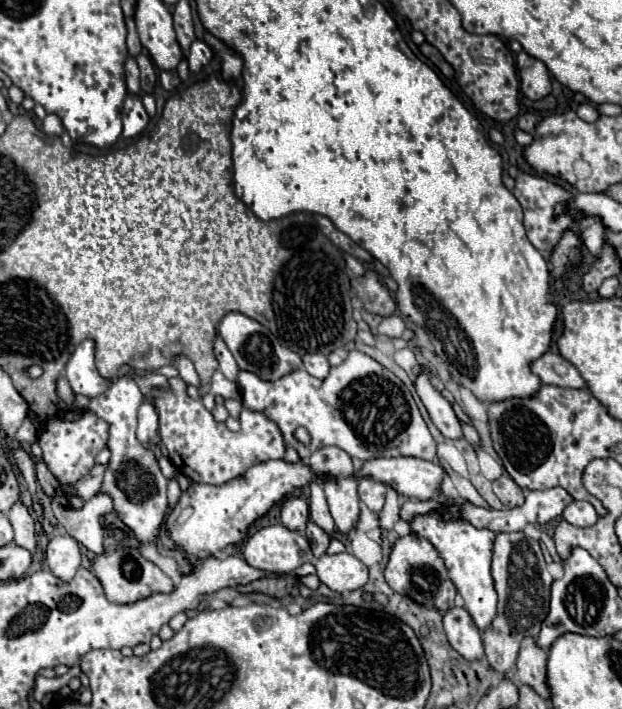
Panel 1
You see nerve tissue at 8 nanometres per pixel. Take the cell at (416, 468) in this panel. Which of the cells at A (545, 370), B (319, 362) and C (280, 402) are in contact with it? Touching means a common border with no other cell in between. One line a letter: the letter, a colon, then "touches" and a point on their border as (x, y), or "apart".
A: apart
B: apart
C: touches (400, 456)

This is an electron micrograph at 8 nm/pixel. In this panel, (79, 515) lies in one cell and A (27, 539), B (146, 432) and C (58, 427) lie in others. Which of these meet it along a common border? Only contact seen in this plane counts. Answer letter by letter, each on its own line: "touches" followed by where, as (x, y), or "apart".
A: apart
B: apart
C: touches (72, 504)

